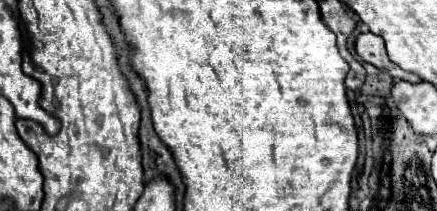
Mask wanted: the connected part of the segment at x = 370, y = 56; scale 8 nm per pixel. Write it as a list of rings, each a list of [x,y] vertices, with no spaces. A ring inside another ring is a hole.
[[[361,33],[361,35],[357,37],[355,51],[357,51],[357,55],[359,55],[363,61],[375,65],[375,67],[381,69],[381,71],[387,71],[393,79],[403,79],[403,81],[409,81],[409,83],[419,83],[419,81],[421,81],[417,75],[407,73],[407,71],[403,71],[401,67],[397,67],[393,61],[389,61],[387,51],[385,51],[385,43],[381,41],[381,37],[377,37],[377,35],[373,35],[373,33]]]

